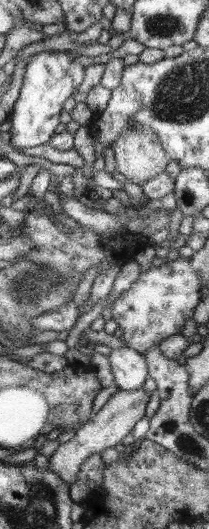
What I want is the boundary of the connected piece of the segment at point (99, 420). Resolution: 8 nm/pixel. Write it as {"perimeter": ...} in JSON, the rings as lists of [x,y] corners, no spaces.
{"perimeter":[[[143,388],[130,392],[118,389],[97,413],[93,413],[90,420],[87,420],[75,431],[75,435],[71,440],[60,444],[58,450],[49,456],[49,469],[55,472],[63,482],[71,485],[77,479],[82,463],[89,456],[115,447],[117,444],[120,444],[125,435],[132,432],[136,422],[145,415],[149,398],[150,395],[146,395],[146,391]]]}

